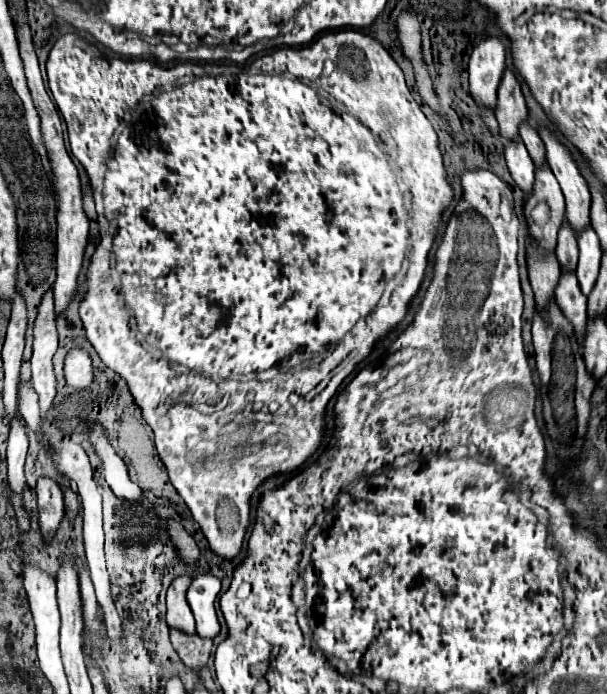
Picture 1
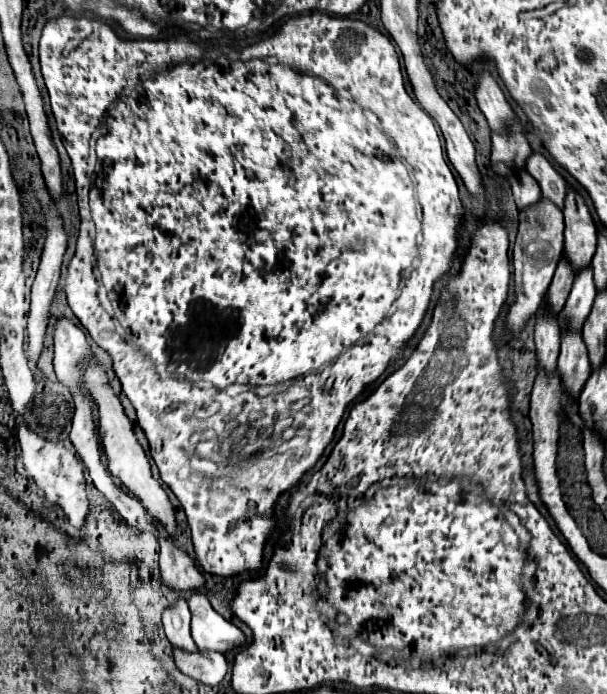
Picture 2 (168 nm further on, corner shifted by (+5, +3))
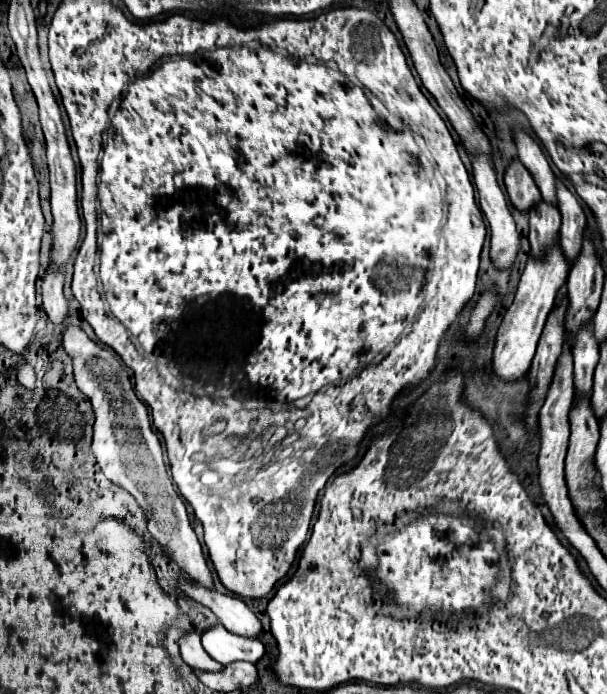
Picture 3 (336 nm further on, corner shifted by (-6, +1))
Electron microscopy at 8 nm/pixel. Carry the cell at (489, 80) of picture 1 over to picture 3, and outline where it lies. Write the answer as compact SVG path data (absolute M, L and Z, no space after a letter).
M516 131L516 145L518 145L520 161L524 163L524 167L528 167L530 175L534 177L534 181L542 193L542 199L546 203L556 205L556 177L554 177L546 157L544 157L542 149L524 131Z

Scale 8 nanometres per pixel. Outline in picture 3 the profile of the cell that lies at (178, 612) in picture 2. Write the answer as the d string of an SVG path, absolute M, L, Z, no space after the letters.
M188 633L180 639L180 653L182 653L182 659L192 667L192 669L198 669L198 671L222 671L224 665L216 663L202 647L200 643L200 635L196 633Z

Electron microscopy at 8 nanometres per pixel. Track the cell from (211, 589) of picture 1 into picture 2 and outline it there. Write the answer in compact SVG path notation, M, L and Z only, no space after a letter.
M195 591L189 599L191 609L191 635L199 649L215 649L215 651L229 651L245 641L245 635L239 627L225 621L217 611L213 611L205 593Z

